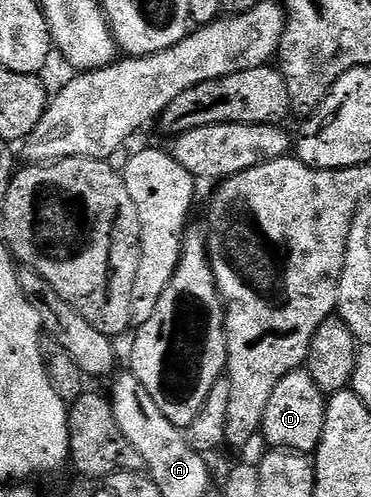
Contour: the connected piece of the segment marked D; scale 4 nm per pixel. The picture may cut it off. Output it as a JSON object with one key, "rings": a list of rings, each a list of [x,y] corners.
{"rings":[[[308,369],[292,370],[279,380],[279,384],[275,384],[275,392],[271,392],[271,400],[267,400],[261,425],[263,438],[270,442],[270,447],[312,455],[323,436],[326,401],[326,395],[321,393],[315,380],[311,380]]]}

